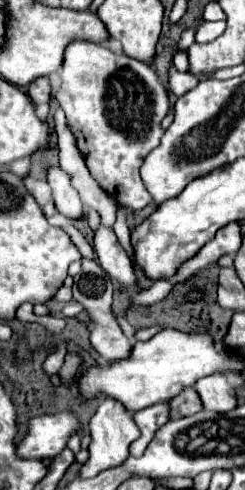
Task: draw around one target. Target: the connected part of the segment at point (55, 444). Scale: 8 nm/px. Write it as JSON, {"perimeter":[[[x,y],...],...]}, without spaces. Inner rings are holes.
{"perimeter":[[[72,413],[32,417],[24,439],[16,445],[16,455],[22,459],[54,457],[74,431],[78,431],[78,419]]]}

